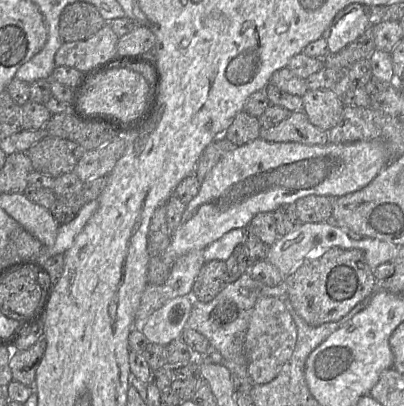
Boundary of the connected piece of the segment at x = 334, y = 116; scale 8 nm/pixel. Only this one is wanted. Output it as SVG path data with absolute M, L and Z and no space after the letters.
M308 90L301 98L302 111L315 127L329 131L340 123L345 106L332 90Z

